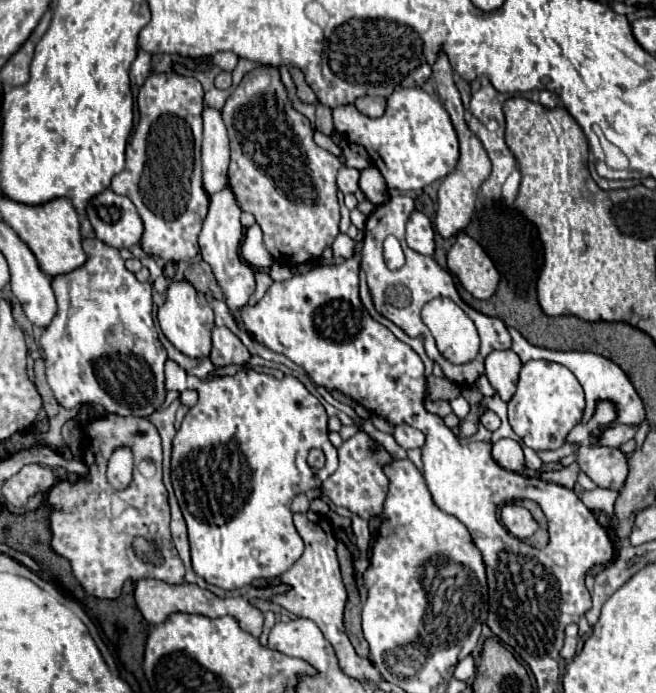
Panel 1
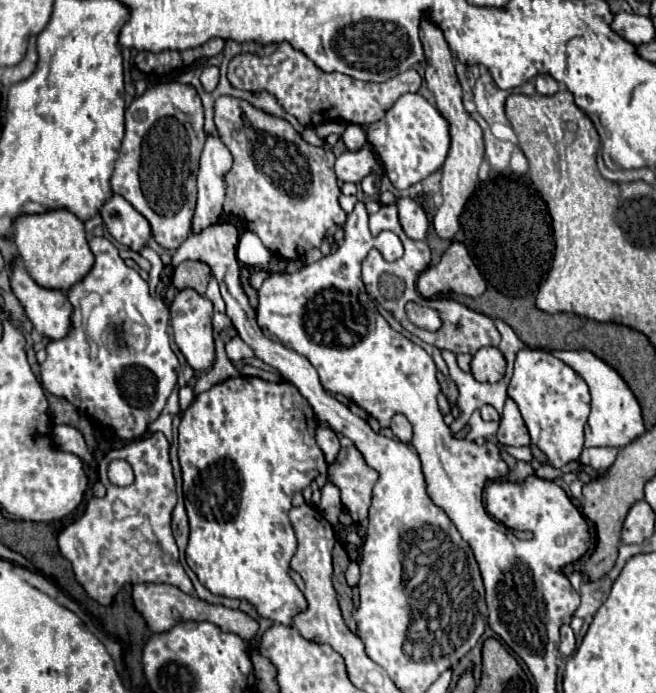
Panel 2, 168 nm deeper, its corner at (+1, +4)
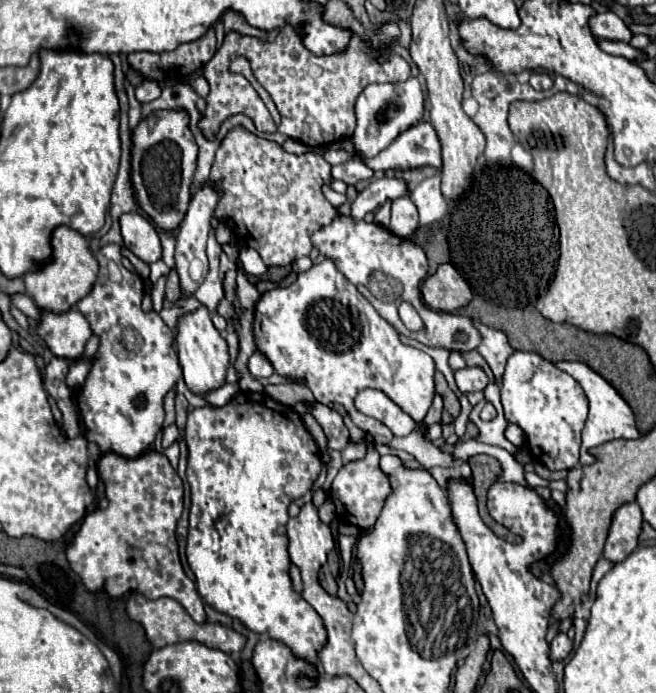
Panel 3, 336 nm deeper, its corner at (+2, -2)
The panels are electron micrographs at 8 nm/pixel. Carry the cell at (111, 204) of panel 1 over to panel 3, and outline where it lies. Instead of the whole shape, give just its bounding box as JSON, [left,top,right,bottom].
[121,213,163,263]

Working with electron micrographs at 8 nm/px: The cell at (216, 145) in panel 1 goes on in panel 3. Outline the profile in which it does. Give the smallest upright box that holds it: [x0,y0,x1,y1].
[175,183,219,299]

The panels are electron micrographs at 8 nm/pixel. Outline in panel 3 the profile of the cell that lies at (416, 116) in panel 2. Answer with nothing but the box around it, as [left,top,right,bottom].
[371,123,441,169]

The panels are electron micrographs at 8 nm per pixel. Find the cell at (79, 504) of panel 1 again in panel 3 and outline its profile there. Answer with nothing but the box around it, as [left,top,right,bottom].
[67,451,205,623]

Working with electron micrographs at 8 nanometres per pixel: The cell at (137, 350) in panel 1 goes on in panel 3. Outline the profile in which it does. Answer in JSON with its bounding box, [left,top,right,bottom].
[75,243,181,457]

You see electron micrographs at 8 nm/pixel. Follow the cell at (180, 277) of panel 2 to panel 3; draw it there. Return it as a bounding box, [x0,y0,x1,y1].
[165,271,181,303]

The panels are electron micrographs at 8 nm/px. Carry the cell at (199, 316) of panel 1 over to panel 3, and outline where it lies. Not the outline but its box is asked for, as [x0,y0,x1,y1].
[175,307,229,395]

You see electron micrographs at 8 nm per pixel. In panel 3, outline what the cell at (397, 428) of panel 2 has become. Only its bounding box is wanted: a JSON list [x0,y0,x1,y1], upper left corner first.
[355,389,417,437]

